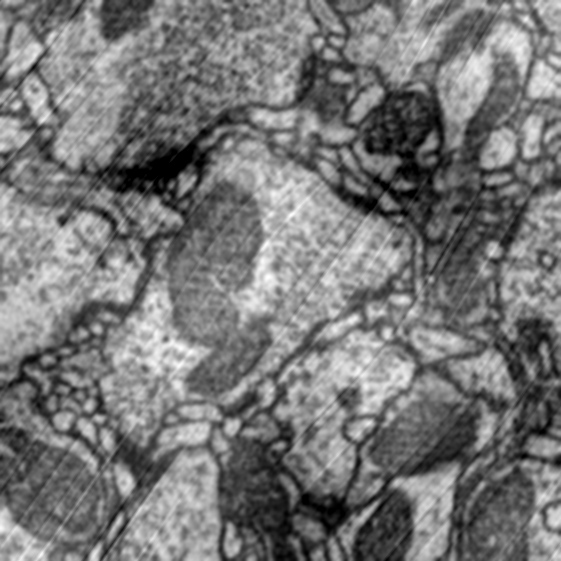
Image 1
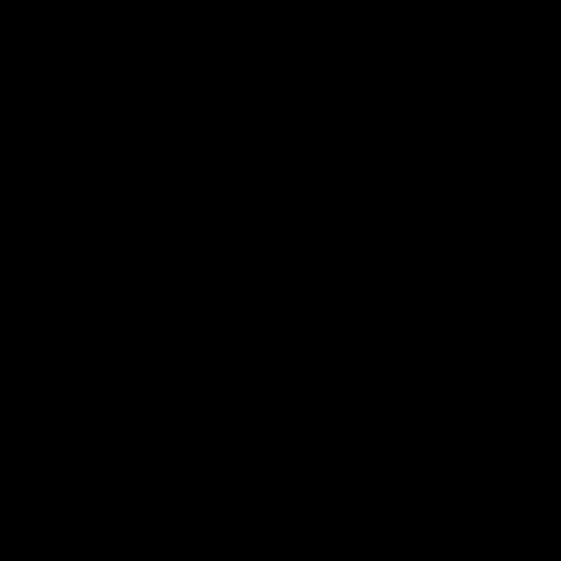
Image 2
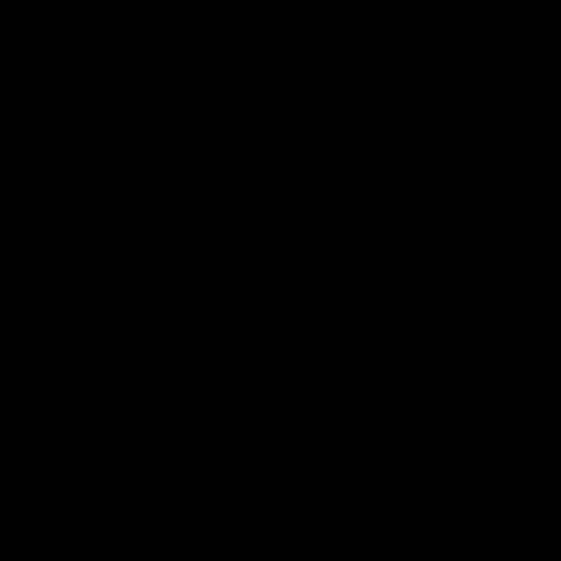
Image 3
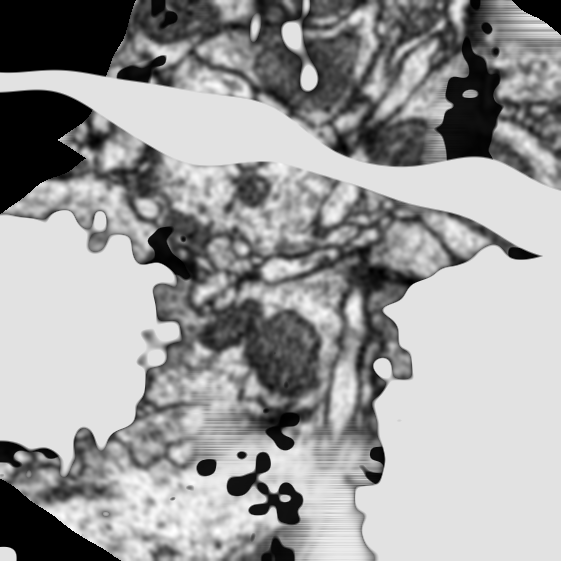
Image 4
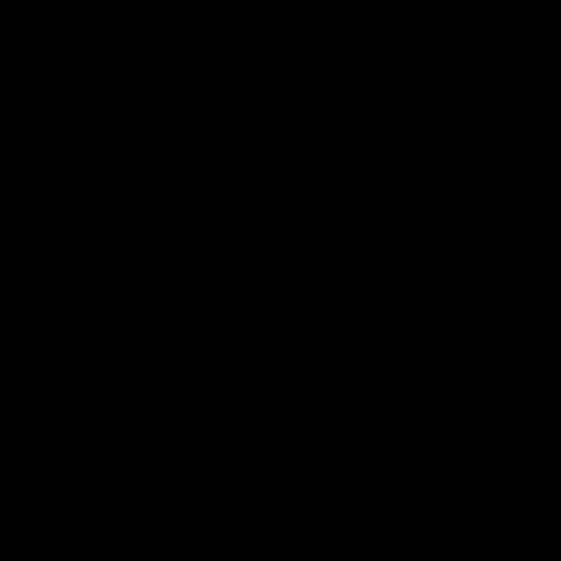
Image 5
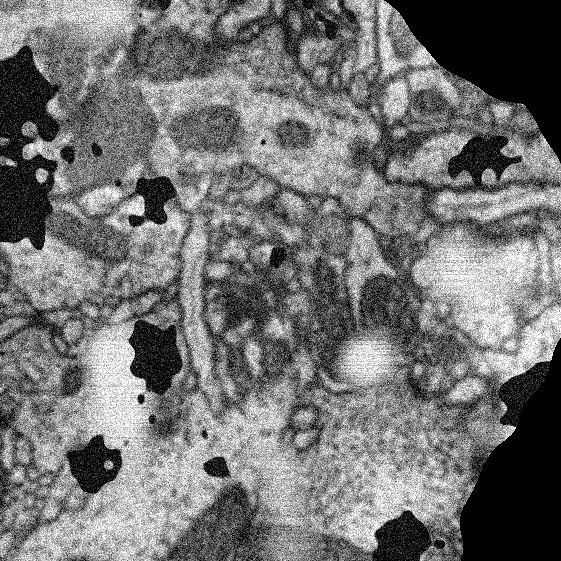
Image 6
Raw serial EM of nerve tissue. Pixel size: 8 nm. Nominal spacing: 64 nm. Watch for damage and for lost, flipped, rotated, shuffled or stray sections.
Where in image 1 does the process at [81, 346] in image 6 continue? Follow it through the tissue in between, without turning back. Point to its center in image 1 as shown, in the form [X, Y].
[205, 412]

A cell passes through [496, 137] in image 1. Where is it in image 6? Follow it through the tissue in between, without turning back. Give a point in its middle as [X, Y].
[394, 101]

